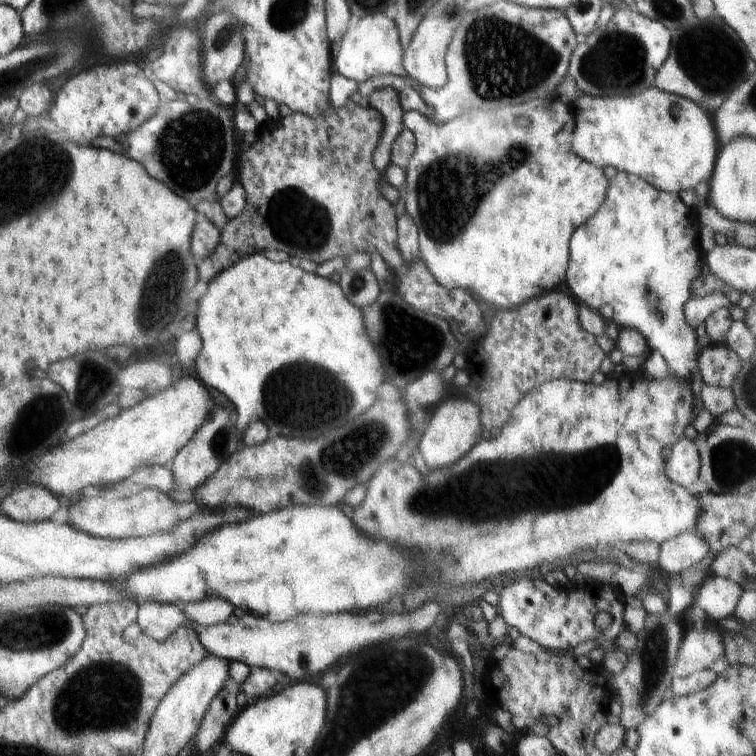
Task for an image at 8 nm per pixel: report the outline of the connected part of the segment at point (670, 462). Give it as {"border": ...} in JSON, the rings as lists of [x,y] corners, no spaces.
{"border":[[[682,438],[672,447],[672,455],[665,463],[665,472],[672,482],[686,487],[698,480],[700,467],[698,447],[694,441]]]}

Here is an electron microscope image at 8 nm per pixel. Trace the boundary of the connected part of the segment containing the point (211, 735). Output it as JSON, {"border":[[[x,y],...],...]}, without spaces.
{"border":[[[229,679],[210,702],[196,734],[194,748],[197,754],[206,754],[215,742],[220,742],[230,724],[240,714],[242,707],[236,702],[238,692],[241,692],[241,685]]]}

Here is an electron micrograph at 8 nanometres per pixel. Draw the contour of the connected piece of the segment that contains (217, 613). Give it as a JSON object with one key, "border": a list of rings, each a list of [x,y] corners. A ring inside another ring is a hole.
{"border":[[[206,598],[194,604],[183,605],[186,618],[199,627],[227,622],[226,620],[234,614],[234,609],[228,600],[222,598]]]}

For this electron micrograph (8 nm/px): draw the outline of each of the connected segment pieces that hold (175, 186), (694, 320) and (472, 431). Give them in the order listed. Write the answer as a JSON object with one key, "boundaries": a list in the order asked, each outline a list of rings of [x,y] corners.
{"boundaries":[[[[161,98],[158,110],[142,126],[130,134],[122,134],[115,140],[124,154],[140,162],[146,172],[174,190],[176,196],[187,200],[196,211],[201,200],[219,202],[216,192],[218,182],[236,169],[236,140],[233,118],[224,105],[215,98],[198,100],[194,106],[180,99]]],[[[712,291],[705,296],[690,297],[684,305],[684,316],[692,330],[705,324],[706,319],[721,307],[730,309],[733,306],[730,299],[719,291]]],[[[452,399],[444,400],[431,408],[432,418],[430,418],[429,426],[426,432],[423,432],[418,441],[418,452],[422,454],[422,458],[426,460],[428,468],[436,470],[436,468],[449,467],[462,456],[468,454],[478,442],[482,441],[480,432],[482,432],[482,424],[480,424],[480,408],[469,400]]]]}

